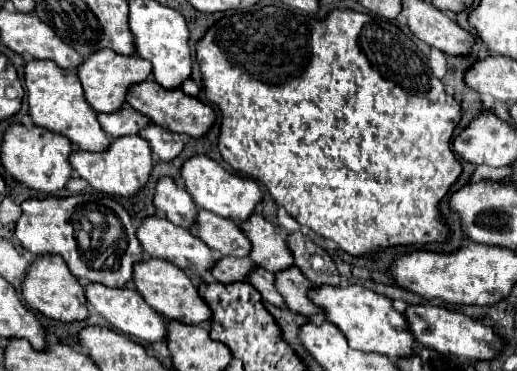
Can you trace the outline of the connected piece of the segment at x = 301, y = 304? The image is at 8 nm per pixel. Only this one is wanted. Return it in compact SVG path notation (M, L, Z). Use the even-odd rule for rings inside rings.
M296 266L276 274L276 288L282 294L286 306L292 312L308 316L308 318L322 312L318 310L318 306L314 306L314 302L310 302L310 298L306 298L306 290L310 290L310 286L314 284Z

